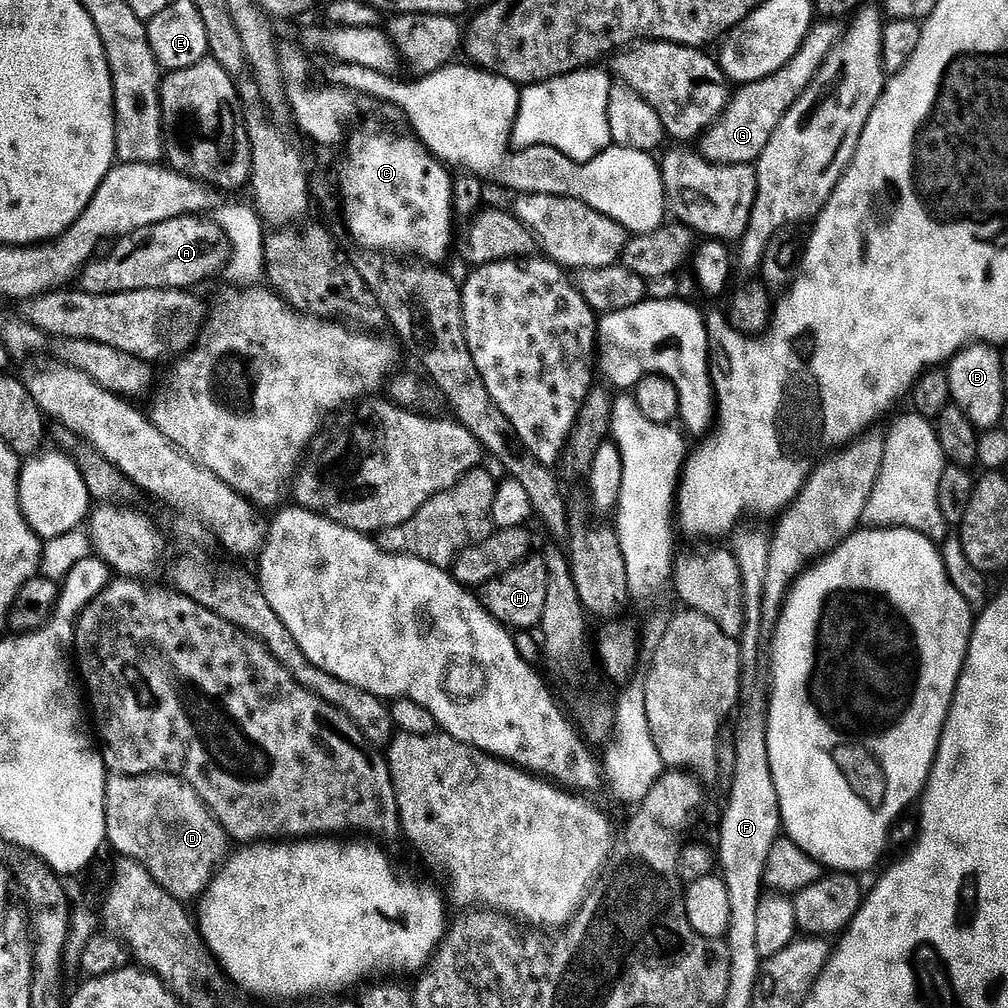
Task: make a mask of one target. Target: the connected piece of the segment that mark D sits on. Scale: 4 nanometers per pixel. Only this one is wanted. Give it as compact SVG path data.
M113 776L106 786L107 843L123 859L140 864L174 899L199 901L229 855L230 838L200 801L200 796L177 776Z

